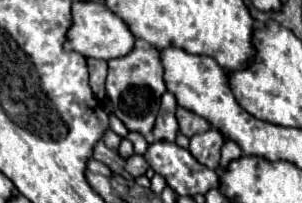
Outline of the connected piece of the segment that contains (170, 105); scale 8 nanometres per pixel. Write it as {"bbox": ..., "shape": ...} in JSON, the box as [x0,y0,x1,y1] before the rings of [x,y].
{"bbox":[153,91,177,141],"shape":[[[167,91],[167,93],[161,97],[161,111],[159,111],[157,123],[155,123],[155,127],[153,127],[153,137],[155,137],[155,141],[159,141],[159,139],[175,141],[175,135],[177,135],[175,109],[177,109],[175,97]]]}

